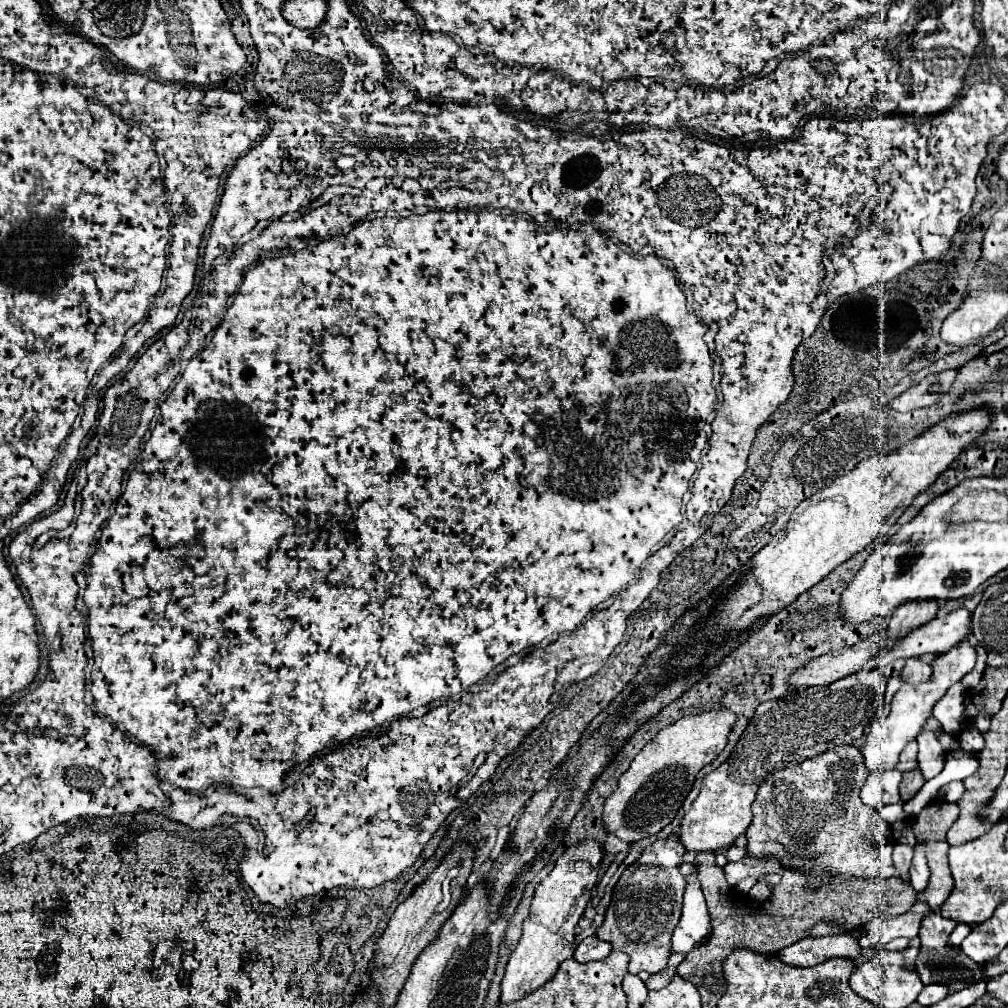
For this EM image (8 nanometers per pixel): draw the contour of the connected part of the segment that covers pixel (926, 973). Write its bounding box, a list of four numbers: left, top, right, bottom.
[917,913,985,991]

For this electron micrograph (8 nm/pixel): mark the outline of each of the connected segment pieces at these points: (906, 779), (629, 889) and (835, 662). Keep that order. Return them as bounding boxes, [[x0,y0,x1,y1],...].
[[901,771,923,799],[597,835,685,975],[789,637,881,689]]

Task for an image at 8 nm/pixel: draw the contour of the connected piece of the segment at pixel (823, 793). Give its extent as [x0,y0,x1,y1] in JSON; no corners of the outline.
[747,745,895,891]

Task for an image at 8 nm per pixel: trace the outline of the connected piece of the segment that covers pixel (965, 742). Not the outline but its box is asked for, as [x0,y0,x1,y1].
[960,727,985,754]

